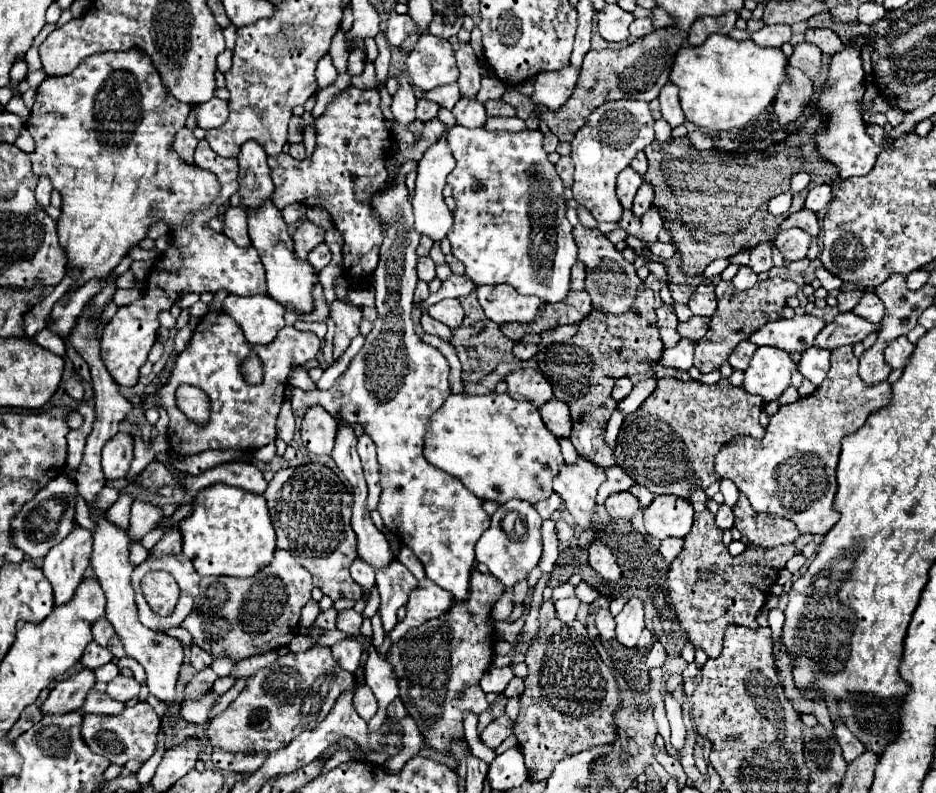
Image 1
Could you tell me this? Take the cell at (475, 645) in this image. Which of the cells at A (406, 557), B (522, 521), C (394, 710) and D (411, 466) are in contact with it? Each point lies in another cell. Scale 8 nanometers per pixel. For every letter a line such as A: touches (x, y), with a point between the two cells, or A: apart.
A: apart
B: touches (497, 580)
C: touches (403, 705)
D: touches (469, 587)

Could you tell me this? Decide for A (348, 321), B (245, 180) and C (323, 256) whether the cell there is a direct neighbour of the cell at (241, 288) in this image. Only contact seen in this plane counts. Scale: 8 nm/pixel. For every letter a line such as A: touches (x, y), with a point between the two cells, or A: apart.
A: apart
B: touches (237, 174)
C: apart

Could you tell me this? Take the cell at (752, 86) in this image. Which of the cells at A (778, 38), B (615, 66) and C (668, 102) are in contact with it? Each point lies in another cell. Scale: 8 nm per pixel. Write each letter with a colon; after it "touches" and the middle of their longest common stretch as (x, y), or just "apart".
A: touches (764, 46)
B: touches (674, 60)
C: touches (679, 99)

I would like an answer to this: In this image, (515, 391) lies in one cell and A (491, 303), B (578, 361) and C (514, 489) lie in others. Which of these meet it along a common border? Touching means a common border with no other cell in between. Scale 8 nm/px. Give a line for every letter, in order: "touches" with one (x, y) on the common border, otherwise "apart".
A: apart
B: touches (547, 380)
C: touches (522, 400)

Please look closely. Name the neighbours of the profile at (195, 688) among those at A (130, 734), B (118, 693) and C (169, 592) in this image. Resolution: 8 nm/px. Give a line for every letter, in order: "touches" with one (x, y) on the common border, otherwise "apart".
A: apart
B: apart
C: apart

